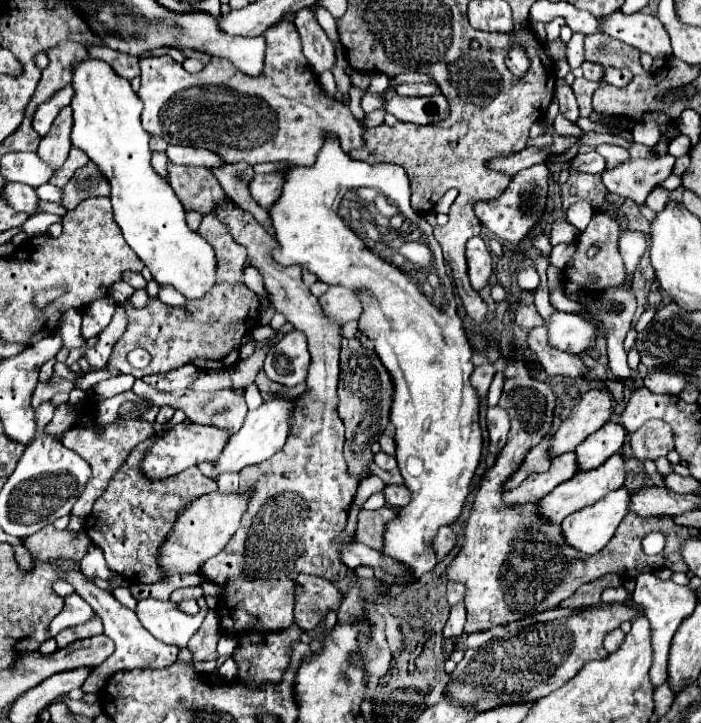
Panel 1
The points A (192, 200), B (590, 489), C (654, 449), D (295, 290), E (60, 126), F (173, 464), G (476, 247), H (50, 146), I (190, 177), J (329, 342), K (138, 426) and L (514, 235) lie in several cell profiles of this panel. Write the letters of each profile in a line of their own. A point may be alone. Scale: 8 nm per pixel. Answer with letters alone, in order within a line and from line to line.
A I
B
C
D J
E H
F
G
K
L

